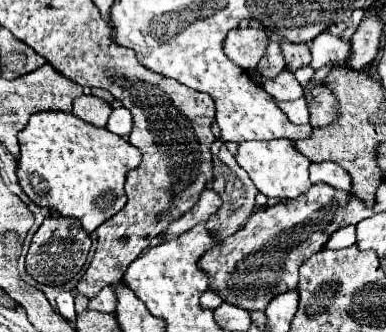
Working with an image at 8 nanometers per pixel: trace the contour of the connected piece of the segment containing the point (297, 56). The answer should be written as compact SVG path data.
M282 42L282 52L286 58L286 70L296 72L302 66L308 66L312 56L306 44L290 44L290 42Z

